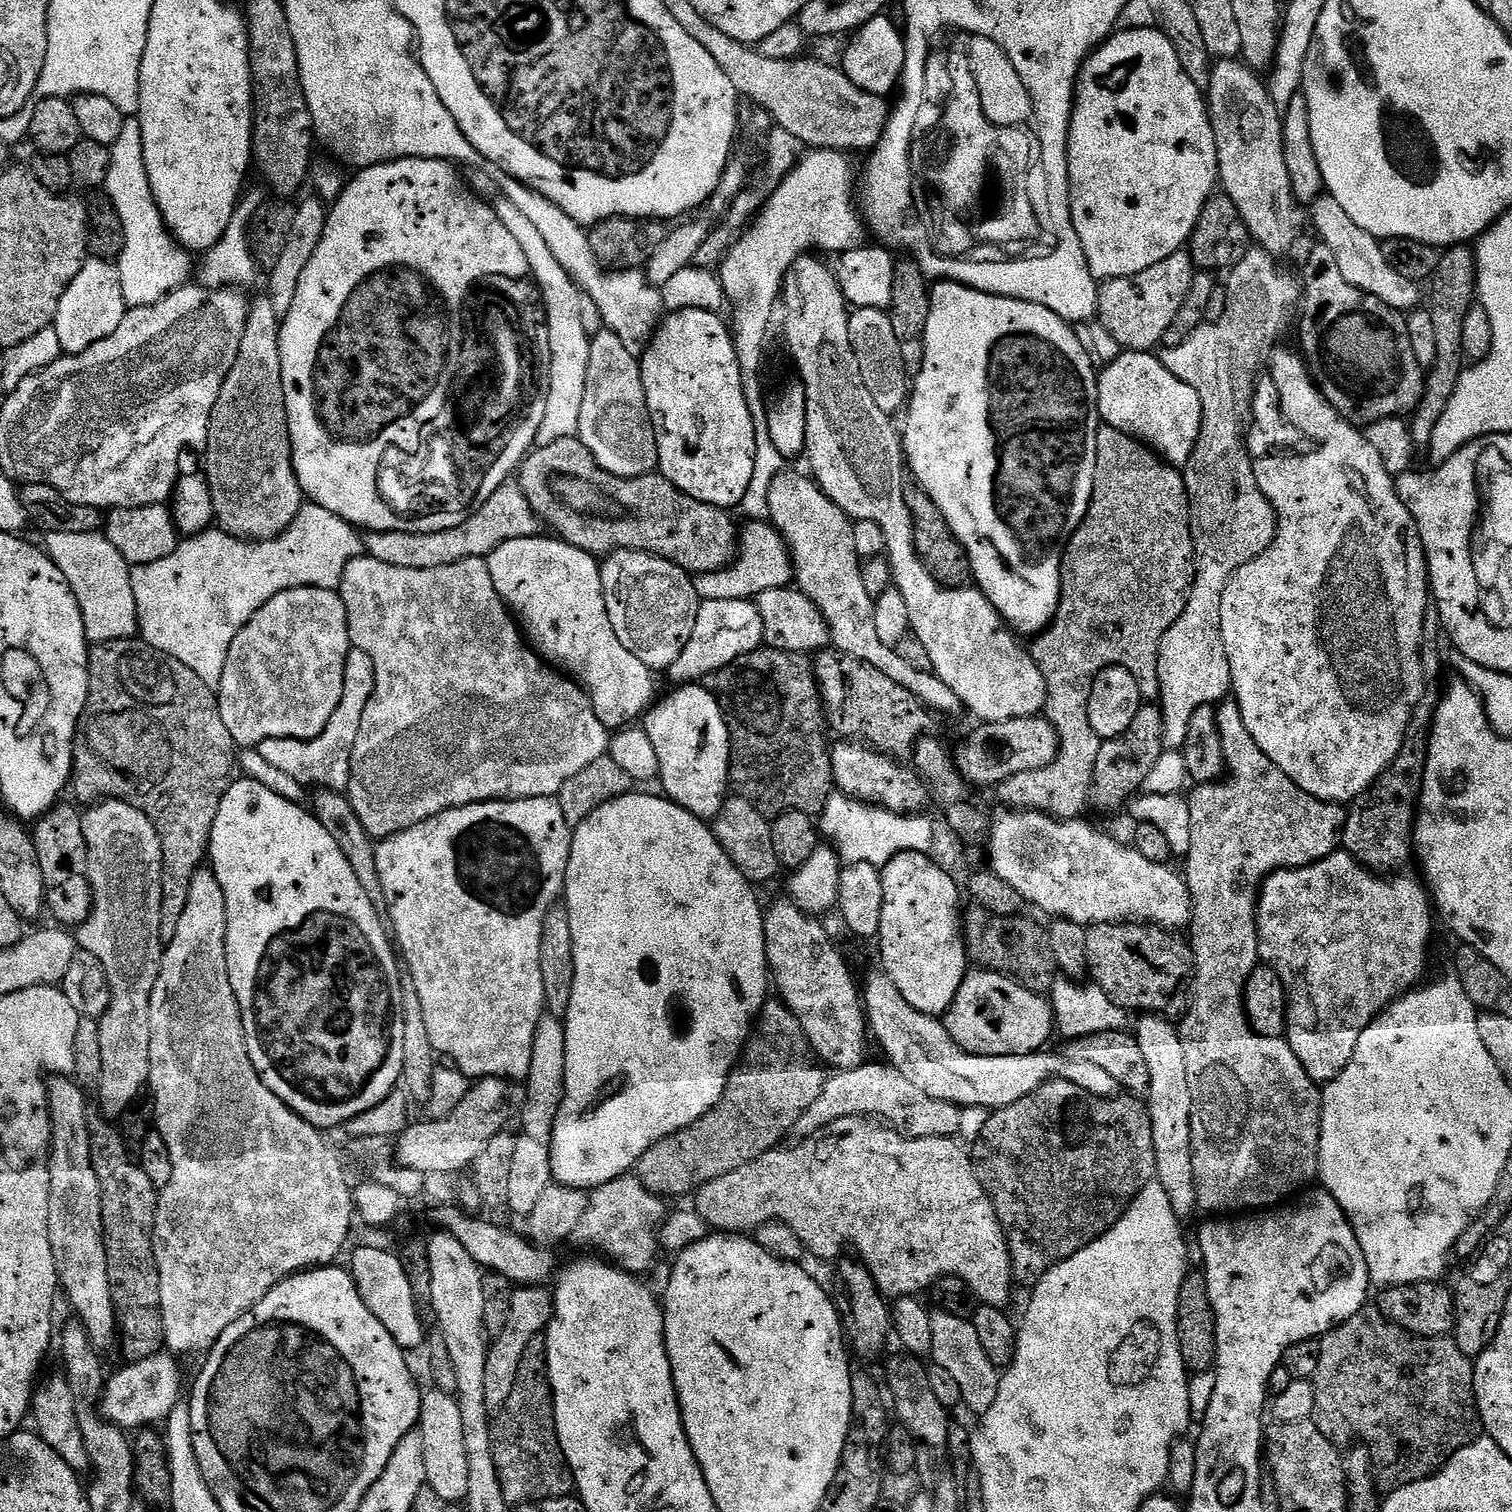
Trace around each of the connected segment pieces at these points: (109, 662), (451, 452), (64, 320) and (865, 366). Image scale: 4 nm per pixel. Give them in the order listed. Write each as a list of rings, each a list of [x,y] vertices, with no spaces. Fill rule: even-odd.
[[[140,638],[97,644],[89,651],[88,697],[76,727],[76,737],[72,743],[70,792],[73,792],[80,800],[88,800],[87,802],[121,800],[130,806],[134,806],[142,814],[146,814],[146,818],[150,818],[150,822],[160,839],[162,862],[164,863],[164,875],[162,877],[164,881],[164,897],[162,898],[162,908],[160,910],[161,937],[170,938],[174,934],[178,918],[182,916],[182,910],[186,906],[186,894],[190,888],[192,875],[194,875],[197,868],[205,863],[208,856],[208,843],[212,833],[212,823],[218,812],[218,806],[226,794],[228,785],[233,783],[234,775],[232,776],[232,768],[234,772],[237,764],[238,748],[237,745],[232,743],[230,730],[226,730],[226,722],[222,722],[217,693],[210,686],[206,686],[206,682],[202,682],[202,678],[198,678],[198,674],[194,674],[192,670],[182,666],[182,662],[178,662],[165,652],[159,652],[156,648],[150,647],[149,644],[144,643],[143,639]]]
[[[413,158],[413,159],[411,159],[411,160],[392,160],[392,161],[390,161],[390,162],[389,162],[389,163],[388,163],[388,164],[376,164],[376,165],[375,165],[375,166],[373,166],[373,168],[365,168],[365,169],[363,169],[363,170],[360,170],[360,171],[357,171],[357,172],[356,172],[356,173],[355,173],[355,175],[356,175],[356,177],[354,177],[354,178],[353,178],[353,180],[352,180],[352,177],[351,177],[351,179],[349,179],[349,180],[348,180],[348,181],[347,181],[347,183],[345,183],[345,185],[344,185],[344,192],[343,192],[343,194],[341,194],[341,196],[340,196],[340,197],[339,197],[339,198],[338,198],[338,199],[337,199],[337,200],[335,200],[335,202],[334,202],[334,203],[333,203],[333,204],[332,204],[332,205],[331,205],[331,208],[330,208],[330,211],[329,211],[329,213],[328,213],[328,221],[327,221],[327,222],[326,222],[326,226],[325,226],[325,227],[324,227],[324,233],[323,233],[323,234],[322,234],[322,242],[318,242],[318,250],[314,250],[314,258],[310,258],[310,262],[306,262],[306,270],[302,270],[302,278],[301,278],[301,280],[300,280],[300,281],[298,281],[298,294],[294,294],[294,306],[290,306],[290,310],[289,310],[289,311],[288,311],[288,312],[287,312],[287,313],[286,313],[286,314],[285,314],[285,316],[283,316],[283,318],[282,318],[282,323],[281,323],[281,325],[280,325],[280,353],[281,353],[281,354],[282,354],[282,390],[283,390],[283,391],[284,391],[284,393],[285,393],[285,394],[286,394],[286,414],[287,414],[287,415],[288,415],[288,429],[289,429],[289,430],[290,430],[290,438],[291,438],[291,439],[292,439],[292,461],[293,461],[293,462],[294,462],[294,470],[295,470],[295,471],[296,471],[296,477],[297,477],[297,478],[298,478],[298,482],[299,482],[299,483],[300,483],[300,489],[301,489],[301,490],[302,490],[302,491],[303,491],[303,492],[304,492],[304,494],[305,494],[305,497],[307,497],[307,499],[308,499],[308,500],[309,500],[309,501],[311,501],[311,503],[313,503],[313,504],[317,504],[317,505],[318,505],[318,506],[322,506],[322,507],[323,507],[323,508],[325,508],[325,509],[326,509],[326,510],[330,510],[330,514],[334,514],[334,515],[335,515],[335,516],[337,516],[337,517],[338,517],[338,518],[342,518],[342,519],[343,519],[343,520],[345,520],[345,521],[346,521],[346,523],[348,523],[348,524],[350,524],[350,525],[352,525],[352,527],[353,527],[353,528],[354,528],[354,529],[356,529],[356,530],[362,530],[362,528],[364,528],[364,529],[363,529],[363,530],[367,530],[367,531],[368,531],[368,532],[409,532],[409,533],[410,533],[410,534],[422,534],[422,533],[423,533],[423,532],[425,532],[425,531],[426,531],[426,524],[424,524],[424,512],[460,512],[460,513],[459,513],[459,514],[458,514],[458,515],[457,515],[457,516],[444,516],[444,517],[442,517],[442,518],[441,518],[441,520],[440,520],[440,521],[436,521],[436,522],[435,522],[435,524],[434,524],[434,528],[435,528],[435,530],[450,530],[450,529],[451,529],[451,528],[453,528],[453,527],[454,527],[454,526],[458,526],[458,525],[459,525],[459,524],[460,524],[460,522],[461,522],[461,520],[465,520],[465,519],[466,519],[466,518],[470,518],[470,514],[474,514],[474,513],[475,513],[475,512],[477,512],[477,510],[479,510],[479,509],[480,509],[480,508],[481,508],[481,507],[482,507],[482,505],[483,505],[483,504],[484,504],[484,500],[485,500],[485,499],[486,499],[486,498],[490,498],[490,494],[494,494],[494,490],[498,490],[498,489],[499,489],[499,488],[500,488],[500,487],[502,487],[502,486],[503,486],[503,484],[507,484],[507,483],[509,483],[509,480],[510,480],[510,477],[511,477],[511,476],[508,476],[508,475],[510,475],[510,474],[511,474],[511,472],[512,472],[512,475],[513,475],[513,473],[515,473],[515,472],[516,472],[516,471],[517,471],[517,469],[519,469],[519,467],[520,467],[520,465],[521,465],[521,463],[522,463],[522,461],[523,461],[523,459],[524,459],[524,457],[525,457],[525,456],[527,456],[527,455],[528,455],[528,453],[529,453],[529,452],[531,452],[531,451],[533,451],[533,448],[534,448],[534,445],[535,445],[535,442],[536,442],[536,435],[537,435],[537,434],[538,434],[538,426],[539,426],[539,425],[540,425],[540,423],[541,423],[541,422],[542,422],[542,414],[546,414],[546,398],[545,398],[545,397],[544,397],[544,393],[545,393],[545,391],[546,391],[546,373],[547,373],[547,371],[548,371],[548,362],[549,362],[549,359],[548,359],[548,351],[549,351],[549,350],[550,350],[550,342],[549,342],[549,341],[548,341],[548,315],[547,315],[547,314],[546,314],[546,313],[545,313],[545,312],[544,312],[544,302],[543,302],[543,300],[541,300],[541,298],[540,298],[540,289],[539,289],[539,288],[537,288],[537,286],[536,286],[536,281],[535,281],[535,280],[533,280],[533,279],[532,279],[532,267],[531,267],[531,266],[530,266],[530,262],[529,262],[529,261],[528,261],[528,259],[527,259],[527,258],[526,258],[526,250],[522,250],[522,246],[521,246],[521,245],[520,245],[520,243],[519,243],[519,242],[518,242],[518,238],[514,238],[514,234],[510,234],[510,230],[506,230],[506,226],[505,226],[505,225],[504,225],[504,224],[503,224],[503,223],[502,223],[502,222],[501,222],[501,221],[500,221],[500,219],[499,219],[499,218],[498,218],[498,214],[497,214],[497,213],[496,213],[496,210],[495,210],[495,207],[493,207],[493,205],[492,205],[492,204],[491,204],[491,203],[489,203],[489,204],[483,204],[483,202],[482,202],[482,201],[480,201],[480,200],[483,200],[483,199],[481,199],[481,197],[480,197],[480,196],[479,196],[479,195],[477,195],[477,193],[476,193],[476,192],[475,192],[475,191],[473,191],[473,189],[472,189],[472,188],[471,188],[471,187],[469,187],[469,185],[468,185],[468,184],[467,184],[467,183],[465,183],[465,181],[464,181],[464,184],[465,184],[465,185],[464,185],[464,184],[463,184],[463,182],[462,182],[462,181],[460,181],[460,176],[459,176],[459,174],[458,174],[458,173],[456,173],[456,172],[455,172],[455,170],[456,170],[456,171],[457,171],[457,169],[456,169],[456,168],[455,168],[455,167],[453,167],[453,165],[452,165],[452,164],[451,164],[451,163],[449,163],[449,161],[446,161],[446,160],[421,160],[421,159],[419,159],[419,158]],[[439,316],[444,316],[444,321],[442,321],[442,322],[441,322],[441,324],[440,324],[440,320],[439,320]],[[407,456],[408,456],[408,460],[409,460],[409,462],[410,462],[410,463],[412,463],[412,465],[410,465],[410,466],[409,466],[409,468],[408,468],[408,472],[409,472],[409,476],[408,476],[408,484],[407,484],[407,482],[406,482],[406,481],[404,481],[404,459],[406,459],[406,458],[407,458]]]
[[[90,258],[58,302],[54,327],[61,353],[77,356],[94,346],[94,342],[102,342],[102,338],[118,330],[125,311],[119,267],[108,258]]]
[[[857,308],[849,315],[850,342],[858,358],[858,370],[862,370],[862,382],[870,390],[870,398],[878,402],[878,410],[889,414],[907,405],[910,395],[908,367],[902,362],[902,346],[898,334],[894,334],[891,315],[882,308]]]

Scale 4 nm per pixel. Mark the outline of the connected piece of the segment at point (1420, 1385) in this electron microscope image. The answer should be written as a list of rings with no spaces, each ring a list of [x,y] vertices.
[[[1368,1306],[1324,1333],[1319,1345],[1318,1370],[1311,1379],[1314,1390],[1312,1420],[1320,1433],[1337,1446],[1359,1441],[1368,1451],[1376,1487],[1381,1493],[1396,1492],[1435,1475],[1456,1452],[1473,1444],[1481,1435],[1474,1360],[1458,1350],[1455,1339],[1416,1336],[1391,1324],[1379,1307]]]

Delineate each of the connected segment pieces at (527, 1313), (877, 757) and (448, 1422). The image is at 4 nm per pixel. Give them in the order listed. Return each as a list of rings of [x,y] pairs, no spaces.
[[[540,1286],[517,1287],[510,1298],[510,1314],[506,1318],[506,1326],[501,1332],[495,1333],[493,1340],[496,1341],[488,1344],[484,1398],[485,1406],[489,1410],[499,1410],[506,1398],[510,1398],[510,1390],[514,1390],[514,1378],[518,1374],[524,1351],[532,1340],[545,1331],[552,1317],[552,1302],[549,1293],[544,1293],[544,1290]]]
[[[840,742],[832,748],[832,779],[843,795],[875,804],[889,812],[916,814],[926,804],[926,785],[911,767],[899,768],[895,759],[889,758],[860,742]]]
[[[425,1391],[420,1401],[418,1435],[422,1444],[424,1482],[446,1502],[460,1504],[468,1499],[468,1459],[464,1446],[460,1401],[453,1393]]]

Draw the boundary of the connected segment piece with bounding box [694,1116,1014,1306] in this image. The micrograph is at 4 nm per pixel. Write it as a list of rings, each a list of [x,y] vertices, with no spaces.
[[[851,1116],[834,1122],[823,1132],[817,1132],[815,1136],[801,1139],[800,1144],[793,1148],[777,1146],[746,1162],[746,1166],[738,1166],[738,1170],[730,1170],[730,1174],[722,1174],[722,1178],[714,1178],[714,1182],[706,1182],[694,1193],[694,1211],[708,1223],[709,1229],[720,1234],[748,1234],[758,1226],[768,1224],[771,1220],[779,1220],[798,1236],[801,1243],[809,1253],[812,1252],[820,1260],[839,1261],[845,1255],[848,1247],[857,1252],[859,1263],[863,1264],[872,1273],[872,1280],[876,1284],[877,1291],[884,1298],[899,1298],[901,1296],[916,1296],[920,1291],[931,1289],[937,1280],[945,1276],[955,1276],[961,1280],[969,1293],[972,1292],[980,1299],[984,1306],[1004,1306],[1008,1295],[1014,1289],[1012,1279],[1012,1253],[1008,1251],[1008,1243],[1004,1238],[1004,1231],[1000,1226],[1000,1220],[996,1217],[996,1211],[992,1201],[984,1193],[984,1187],[980,1185],[969,1157],[956,1145],[957,1141],[942,1136],[927,1136],[912,1140],[908,1136],[902,1136],[899,1132],[892,1131],[891,1127],[881,1126],[871,1119],[862,1116]]]

